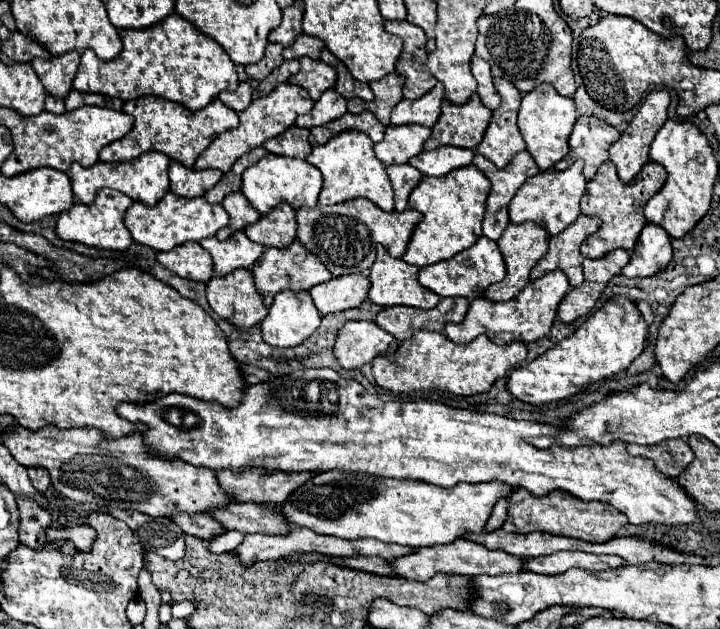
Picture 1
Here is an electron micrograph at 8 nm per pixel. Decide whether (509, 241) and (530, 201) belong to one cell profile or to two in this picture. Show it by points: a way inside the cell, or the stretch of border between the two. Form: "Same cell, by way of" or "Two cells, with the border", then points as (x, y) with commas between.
Two cells, with the border (511, 223), (523, 224), (524, 222), (535, 222), (536, 224), (538, 224), (538, 226), (545, 228), (551, 235)

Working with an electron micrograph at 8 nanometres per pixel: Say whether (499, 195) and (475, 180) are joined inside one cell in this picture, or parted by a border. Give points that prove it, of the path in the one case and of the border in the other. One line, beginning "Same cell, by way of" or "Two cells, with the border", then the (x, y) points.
Two cells, with the border (473, 163), (488, 177), (488, 180), (491, 184), (491, 190), (488, 194), (486, 211), (482, 222), (483, 235)

